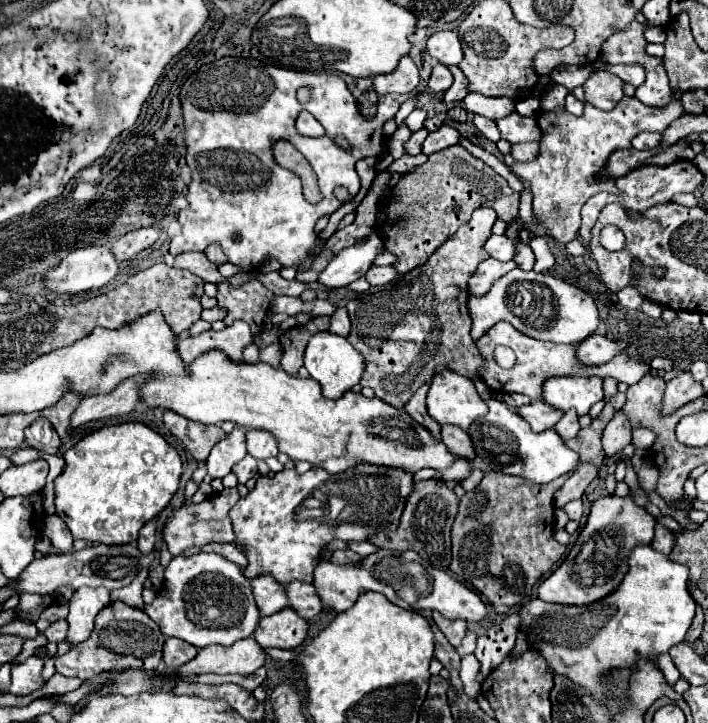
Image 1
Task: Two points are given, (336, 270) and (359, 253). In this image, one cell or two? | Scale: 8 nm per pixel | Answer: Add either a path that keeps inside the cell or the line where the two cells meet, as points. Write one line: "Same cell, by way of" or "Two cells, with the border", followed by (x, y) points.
Same cell, by way of (346, 264)

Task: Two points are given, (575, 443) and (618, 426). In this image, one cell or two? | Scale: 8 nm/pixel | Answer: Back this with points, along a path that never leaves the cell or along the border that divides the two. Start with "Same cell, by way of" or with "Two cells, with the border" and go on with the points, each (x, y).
Two cells, with the border (605, 458), (604, 449), (602, 446), (602, 436), (604, 433), (604, 428), (606, 428), (608, 422), (612, 420), (612, 418), (617, 414), (617, 412)

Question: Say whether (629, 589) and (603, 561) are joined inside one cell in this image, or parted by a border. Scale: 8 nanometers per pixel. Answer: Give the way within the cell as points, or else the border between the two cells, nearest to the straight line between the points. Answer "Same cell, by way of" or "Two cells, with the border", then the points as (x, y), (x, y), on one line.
Two cells, with the border (570, 606), (588, 607), (590, 604), (595, 604), (613, 594), (620, 587), (624, 576), (628, 573), (629, 557), (632, 550), (637, 545), (650, 545)

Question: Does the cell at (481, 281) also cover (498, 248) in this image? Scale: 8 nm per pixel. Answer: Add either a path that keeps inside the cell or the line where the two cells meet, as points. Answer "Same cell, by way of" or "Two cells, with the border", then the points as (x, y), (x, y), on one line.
Two cells, with the border (491, 257), (495, 258), (496, 260), (501, 260), (504, 262), (514, 259)

